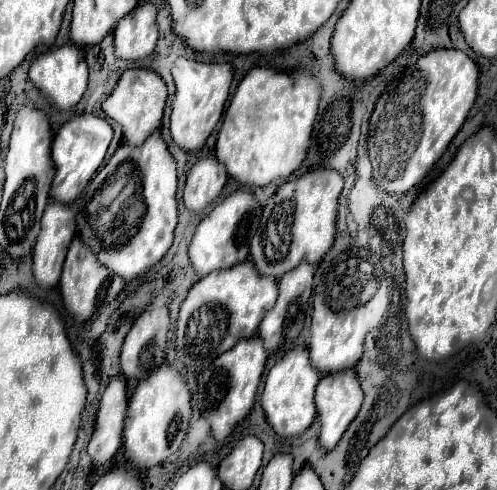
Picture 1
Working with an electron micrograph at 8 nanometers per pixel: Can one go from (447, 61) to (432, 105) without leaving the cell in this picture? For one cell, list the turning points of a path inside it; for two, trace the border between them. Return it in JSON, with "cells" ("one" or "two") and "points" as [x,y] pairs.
{"cells":"one","points":[[451,83],[434,107]]}

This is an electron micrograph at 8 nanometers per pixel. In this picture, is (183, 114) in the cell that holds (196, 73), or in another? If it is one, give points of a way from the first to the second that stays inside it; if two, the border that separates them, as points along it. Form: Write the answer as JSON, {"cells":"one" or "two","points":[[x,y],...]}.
{"cells":"one","points":[[187,94]]}

